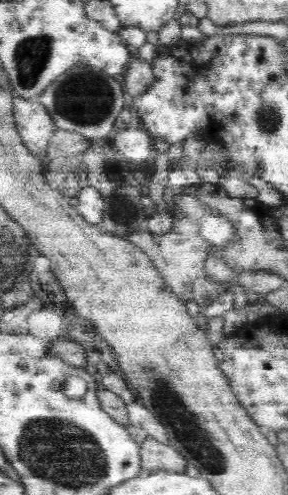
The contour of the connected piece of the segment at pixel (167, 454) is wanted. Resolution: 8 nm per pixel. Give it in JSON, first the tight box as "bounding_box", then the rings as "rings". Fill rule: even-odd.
{"bounding_box":[139,435,187,473],"rings":[[[148,435],[145,443],[139,445],[141,469],[143,473],[157,471],[158,468],[168,468],[173,471],[183,471],[187,464],[184,455],[170,444],[165,445]]]}

